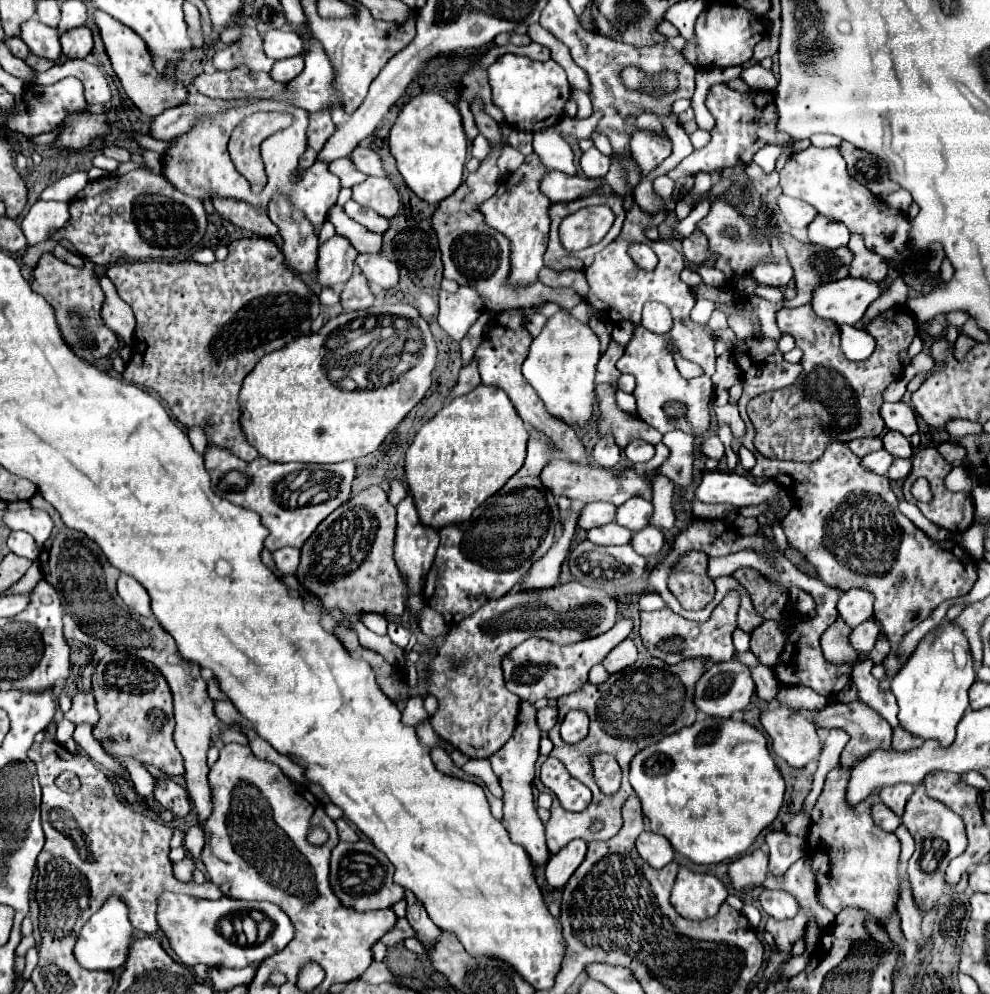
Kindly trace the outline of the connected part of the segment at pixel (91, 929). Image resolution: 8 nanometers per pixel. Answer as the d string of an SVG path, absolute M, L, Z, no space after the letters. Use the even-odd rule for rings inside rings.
M111 896L107 898L107 904L103 904L97 914L93 914L89 918L89 922L81 928L79 940L75 944L75 958L77 962L87 968L87 970L117 970L125 964L127 960L127 950L131 946L133 938L133 926L129 922L129 910L127 904L123 900L119 900L119 896Z

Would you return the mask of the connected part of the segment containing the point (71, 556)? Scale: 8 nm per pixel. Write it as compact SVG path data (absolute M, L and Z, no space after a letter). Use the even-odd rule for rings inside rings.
M39 492L29 500L29 504L33 508L43 508L55 522L53 534L47 546L41 550L39 564L41 564L43 578L59 592L65 612L71 614L77 620L79 628L91 638L107 644L111 650L123 650L141 656L143 660L155 664L165 676L175 704L175 722L177 722L175 744L185 760L187 792L191 794L197 806L199 824L203 824L211 814L211 788L207 782L207 774L209 774L207 750L211 744L213 728L219 724L219 720L213 712L213 700L207 694L205 680L199 674L199 664L179 658L175 640L171 638L171 634L167 634L167 630L159 626L157 620L143 618L131 612L123 604L123 600L115 590L115 582L121 576L121 572L107 562L105 554L93 540L89 540L83 532L67 528L59 518L57 510L49 502L45 502L45 498Z

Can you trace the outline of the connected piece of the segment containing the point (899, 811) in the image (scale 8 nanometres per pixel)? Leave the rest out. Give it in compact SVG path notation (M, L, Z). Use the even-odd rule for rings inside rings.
M899 784L899 786L893 786L893 788L885 788L879 798L881 798L881 802L885 806L889 806L901 818L903 816L903 810L905 810L905 804L911 798L913 790L915 788L911 784Z

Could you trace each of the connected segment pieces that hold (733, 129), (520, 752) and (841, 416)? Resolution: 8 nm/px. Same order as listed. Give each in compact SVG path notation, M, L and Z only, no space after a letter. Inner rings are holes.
M715 84L709 88L705 104L715 118L715 128L711 130L711 142L701 150L693 150L685 160L681 160L673 170L669 170L667 176L671 180L677 180L681 176L695 176L697 172L711 174L729 166L745 166L751 162L757 150L761 150L767 144L775 144L783 134L777 130L777 108L773 102L773 94L769 92L749 90L741 94L731 90L727 84Z
M521 702L521 710L519 710L519 722L515 726L515 734L507 740L507 744L503 746L503 750L495 752L489 760L493 766L493 772L499 776L501 780L501 788L503 788L503 812L505 812L505 824L509 830L509 836L515 844L521 844L527 854L531 856L533 864L545 864L549 858L549 850L545 846L545 828L537 816L537 808L533 802L533 778L535 778L535 762L539 758L539 740L541 740L541 730L535 722L535 714L537 710L533 708L531 702Z
M809 304L781 308L777 312L777 326L783 334L791 334L795 346L803 350L803 374L795 386L759 394L747 404L749 420L755 426L755 448L767 458L815 462L829 444L829 434L821 424L827 424L831 434L843 442L881 436L885 432L885 422L879 414L883 404L881 394L903 374L903 364L897 356L917 334L913 314L911 318L907 314L893 314L891 320L887 316L877 316L871 322L871 336L877 340L877 348L863 362L845 360L839 346L837 324L819 318Z

